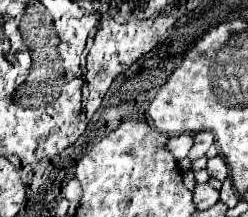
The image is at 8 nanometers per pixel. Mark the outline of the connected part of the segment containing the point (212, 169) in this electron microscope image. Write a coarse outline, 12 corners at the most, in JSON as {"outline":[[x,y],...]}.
{"outline":[[221,156],[209,158],[207,172],[221,182],[229,176],[229,168]]}

